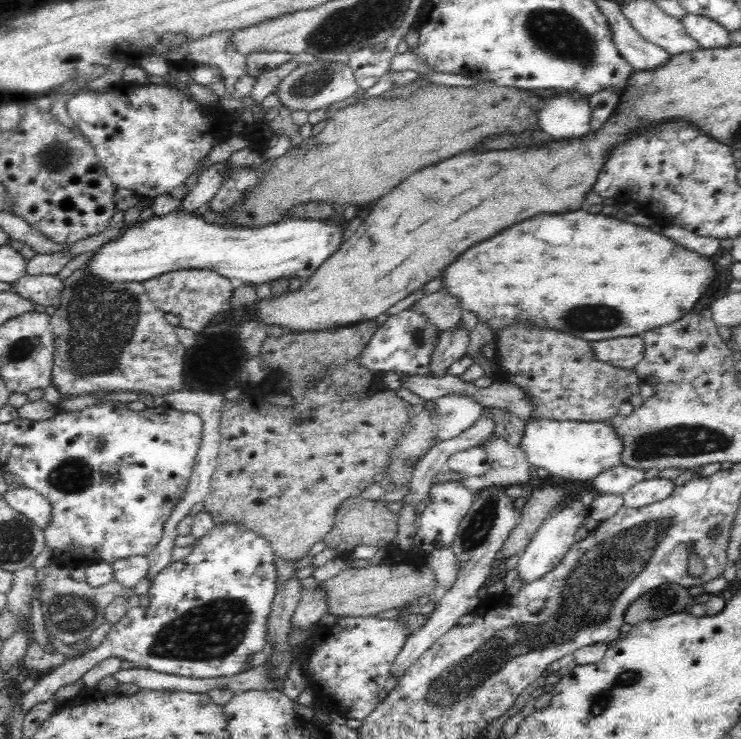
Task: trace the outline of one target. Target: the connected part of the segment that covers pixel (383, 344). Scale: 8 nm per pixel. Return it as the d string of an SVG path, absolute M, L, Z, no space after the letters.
M406 309L396 315L388 317L384 324L376 329L372 339L357 357L357 364L385 374L387 372L400 375L427 376L431 364L431 355L439 340L441 331L430 325L420 313Z

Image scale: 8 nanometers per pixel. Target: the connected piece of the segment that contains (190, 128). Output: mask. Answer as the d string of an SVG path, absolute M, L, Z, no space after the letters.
M115 85L103 91L79 91L67 100L67 114L73 120L74 128L95 148L99 163L106 170L116 189L134 191L143 199L168 195L176 186L185 184L186 178L194 174L200 160L208 154L215 140L228 138L229 125L233 117L223 112L218 104L200 107L197 101L164 85Z

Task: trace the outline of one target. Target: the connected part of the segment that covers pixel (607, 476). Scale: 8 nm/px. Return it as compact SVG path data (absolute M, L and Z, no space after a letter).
M622 463L610 466L592 480L593 492L595 496L618 495L622 497L632 486L645 480L644 474L642 470L622 465Z

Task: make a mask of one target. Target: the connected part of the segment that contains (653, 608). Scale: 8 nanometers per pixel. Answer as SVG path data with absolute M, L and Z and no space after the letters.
M676 583L661 584L628 604L624 611L624 624L634 627L640 622L652 622L669 614L684 613L695 599L687 588Z

